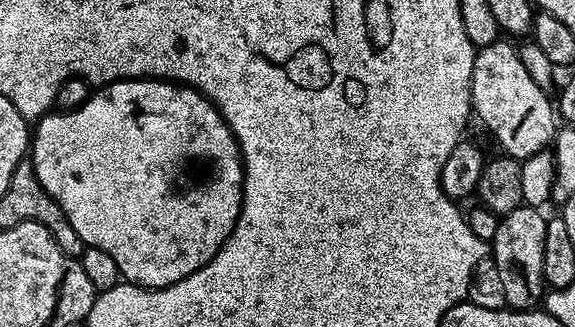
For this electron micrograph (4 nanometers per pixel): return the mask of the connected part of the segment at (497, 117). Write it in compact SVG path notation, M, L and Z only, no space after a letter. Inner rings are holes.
M498 40L480 47L475 53L475 64L471 68L471 103L472 113L493 133L493 138L502 146L508 157L524 160L531 155L546 149L555 137L559 122L555 117L555 106L549 103L550 95L527 73L523 68L523 60L519 56L517 46L514 43L505 42L509 40Z

